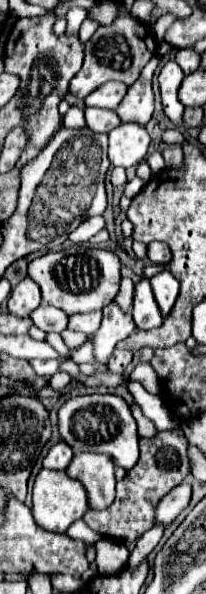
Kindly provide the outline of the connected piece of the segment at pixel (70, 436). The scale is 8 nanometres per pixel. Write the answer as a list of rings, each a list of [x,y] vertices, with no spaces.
[[[82,395],[68,399],[58,411],[58,427],[62,439],[74,451],[94,451],[104,453],[112,459],[116,467],[132,469],[140,456],[139,436],[136,421],[128,403],[118,395]]]

